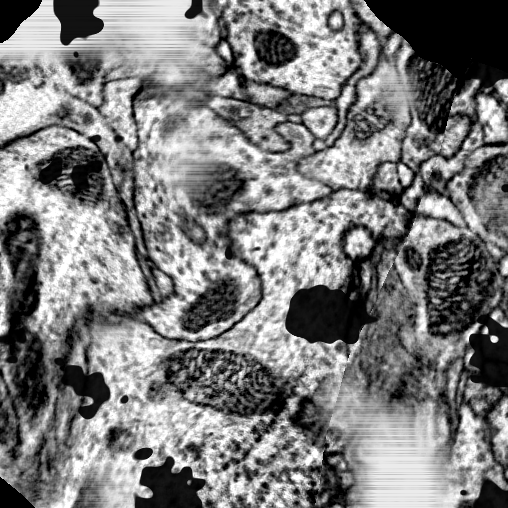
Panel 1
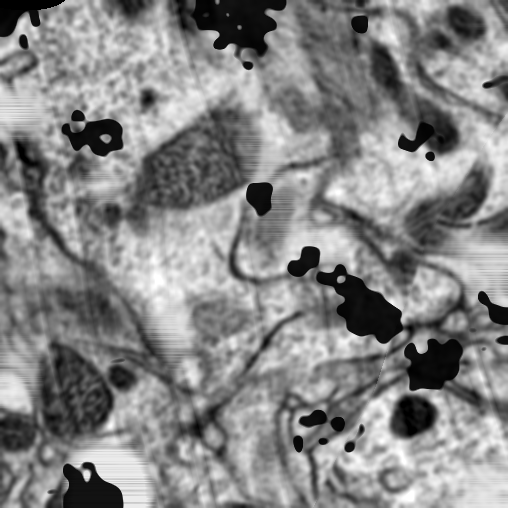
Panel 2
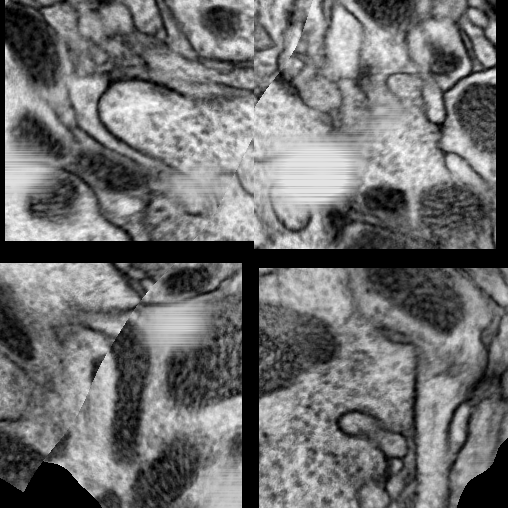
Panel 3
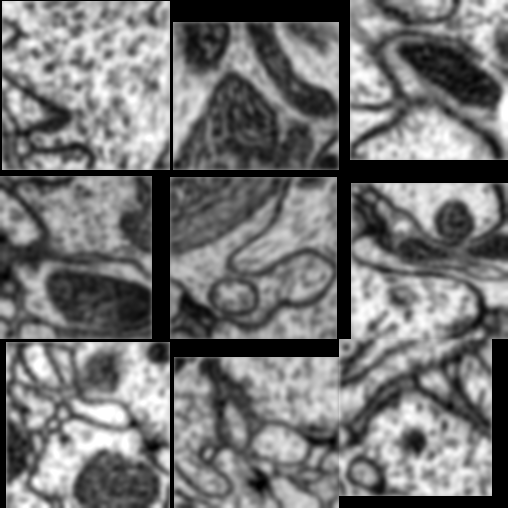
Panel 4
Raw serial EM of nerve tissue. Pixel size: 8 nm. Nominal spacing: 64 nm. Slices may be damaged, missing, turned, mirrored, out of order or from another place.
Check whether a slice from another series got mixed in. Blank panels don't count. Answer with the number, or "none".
none

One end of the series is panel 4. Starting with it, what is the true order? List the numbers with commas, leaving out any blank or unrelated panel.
4, 3, 2, 1

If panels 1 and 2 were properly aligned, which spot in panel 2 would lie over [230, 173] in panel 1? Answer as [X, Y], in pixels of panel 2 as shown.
[331, 330]

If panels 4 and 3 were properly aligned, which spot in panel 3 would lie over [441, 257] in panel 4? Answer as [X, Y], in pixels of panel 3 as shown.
[98, 158]

